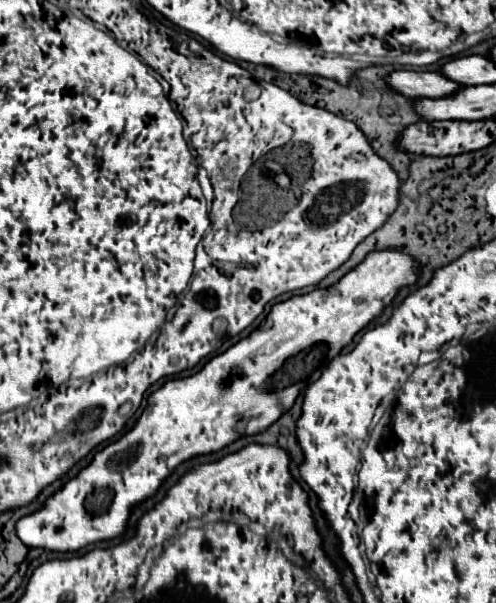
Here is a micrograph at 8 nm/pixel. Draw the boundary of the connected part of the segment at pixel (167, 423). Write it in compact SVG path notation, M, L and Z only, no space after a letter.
M379 250L367 254L367 258L357 266L357 270L351 270L345 274L337 286L329 286L327 290L313 290L303 296L293 296L285 302L279 302L273 306L273 310L267 314L267 318L259 324L257 330L253 330L247 338L239 340L235 346L231 346L227 352L213 356L199 372L187 378L171 380L163 384L157 392L153 392L147 400L147 406L127 434L123 434L117 442L111 442L101 452L95 454L93 462L83 468L75 478L71 478L57 494L53 494L45 506L21 518L17 522L17 534L23 544L31 548L45 548L53 552L75 552L89 544L97 544L103 540L113 540L125 534L127 522L131 516L131 510L153 498L159 490L159 486L175 472L175 468L195 456L205 456L211 452L219 452L221 448L235 442L239 436L253 436L263 430L267 430L273 422L277 422L295 402L299 396L299 390L303 384L291 384L283 390L269 390L267 382L273 378L275 372L281 370L285 360L297 356L303 350L311 350L317 344L327 346L327 356L333 358L341 352L343 346L347 346L353 336L365 328L375 316L381 314L385 306L391 304L397 290L407 284L415 284L419 264L397 250Z

